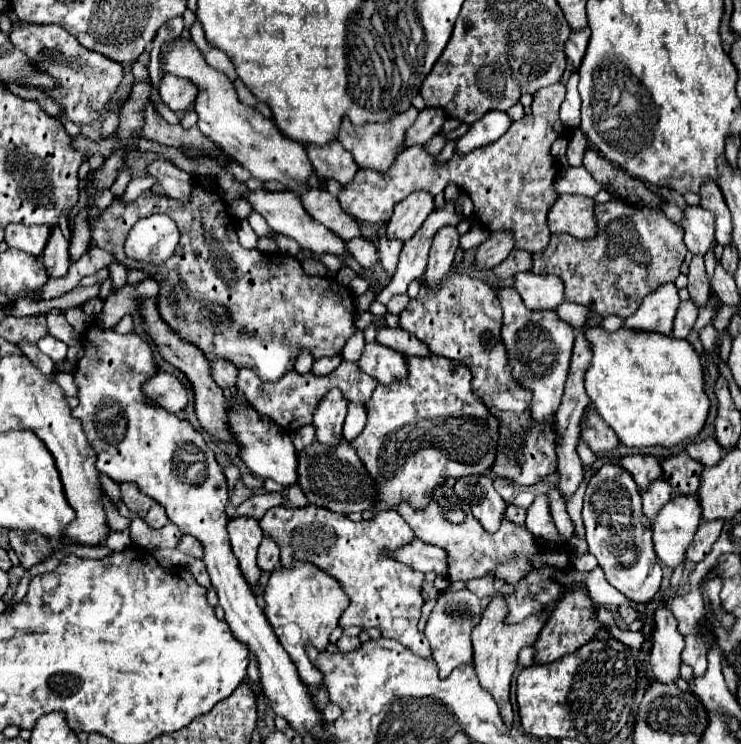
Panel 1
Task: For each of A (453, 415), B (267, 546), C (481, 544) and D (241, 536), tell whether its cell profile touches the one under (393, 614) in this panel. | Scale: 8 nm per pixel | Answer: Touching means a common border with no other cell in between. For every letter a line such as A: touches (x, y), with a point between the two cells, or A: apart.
A: touches (379, 511)
B: touches (276, 544)
C: touches (407, 522)
D: touches (260, 527)

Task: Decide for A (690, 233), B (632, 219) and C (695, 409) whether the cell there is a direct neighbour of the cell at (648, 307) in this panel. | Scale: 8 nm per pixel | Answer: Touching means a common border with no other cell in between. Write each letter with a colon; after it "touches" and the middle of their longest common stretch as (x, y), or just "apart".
A: apart
B: touches (647, 295)
C: touches (646, 331)

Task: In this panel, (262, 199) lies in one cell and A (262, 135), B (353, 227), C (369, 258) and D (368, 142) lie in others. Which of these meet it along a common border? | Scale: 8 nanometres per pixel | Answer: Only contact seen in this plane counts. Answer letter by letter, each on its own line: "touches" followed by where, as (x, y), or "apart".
A: touches (294, 193)
B: touches (320, 222)
C: touches (348, 249)
D: apart

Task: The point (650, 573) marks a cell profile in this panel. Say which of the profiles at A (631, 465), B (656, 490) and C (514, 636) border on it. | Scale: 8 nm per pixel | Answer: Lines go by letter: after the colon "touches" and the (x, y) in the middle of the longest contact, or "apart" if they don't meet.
A: touches (631, 476)
B: touches (643, 512)
C: apart

